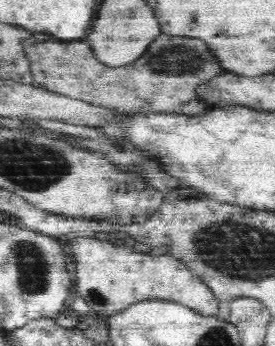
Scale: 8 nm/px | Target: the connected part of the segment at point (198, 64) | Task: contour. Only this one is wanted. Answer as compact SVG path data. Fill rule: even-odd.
M161 34L155 44L151 44L147 54L143 54L135 64L127 64L121 68L109 68L93 60L93 66L97 66L93 78L91 74L87 76L87 70L81 70L81 64L83 68L91 66L89 58L93 56L91 48L85 42L39 42L31 38L21 40L21 44L25 48L24 52L27 52L30 72L37 85L51 92L61 92L93 104L135 114L178 112L181 105L196 98L197 84L223 71L213 55L207 51L203 41L182 36ZM61 58L67 58L67 62ZM73 64L79 64L79 74L71 74Z

